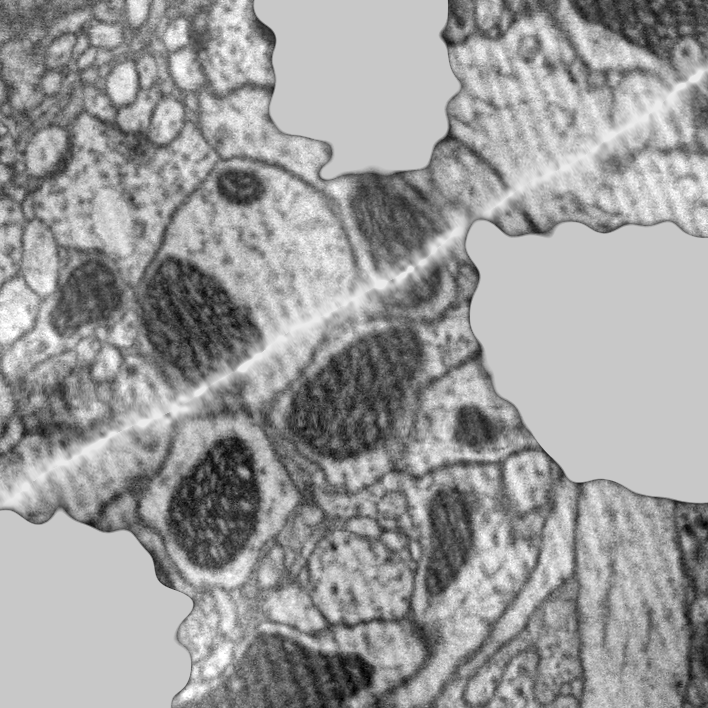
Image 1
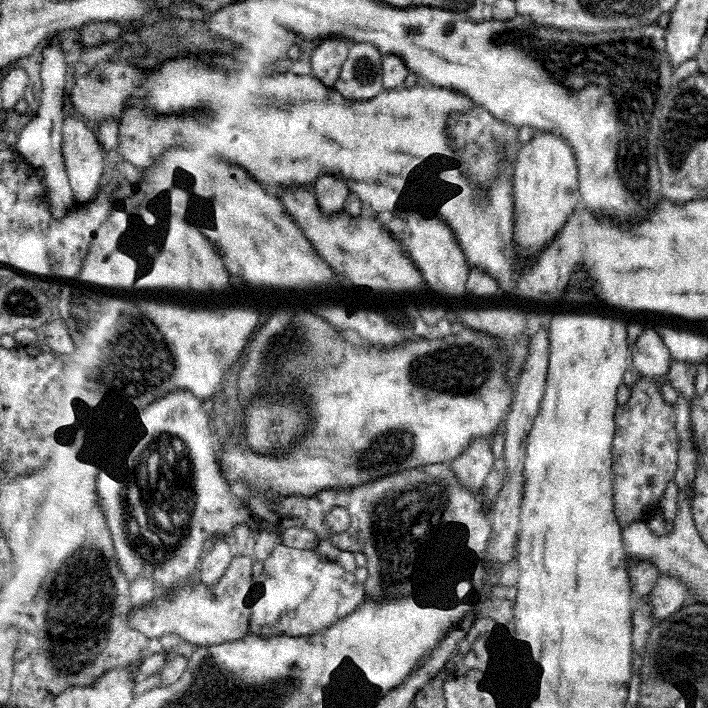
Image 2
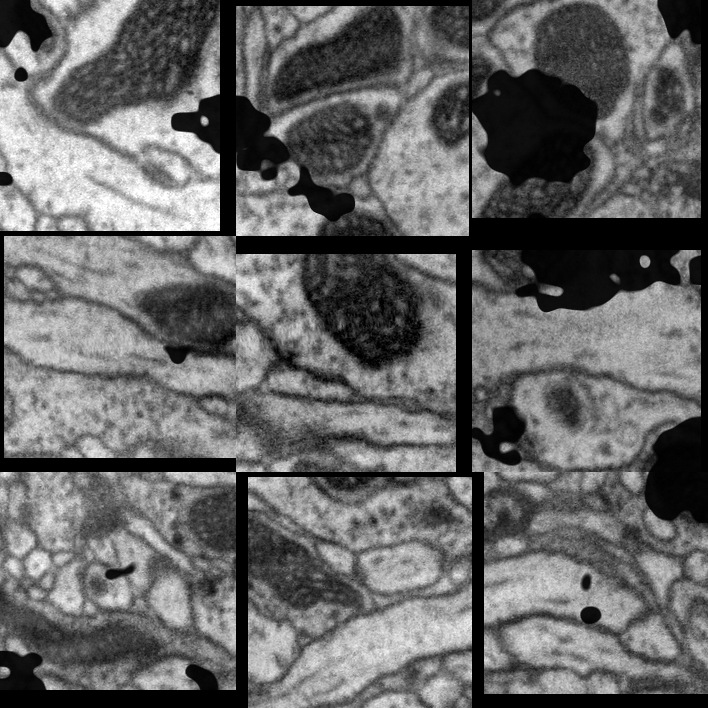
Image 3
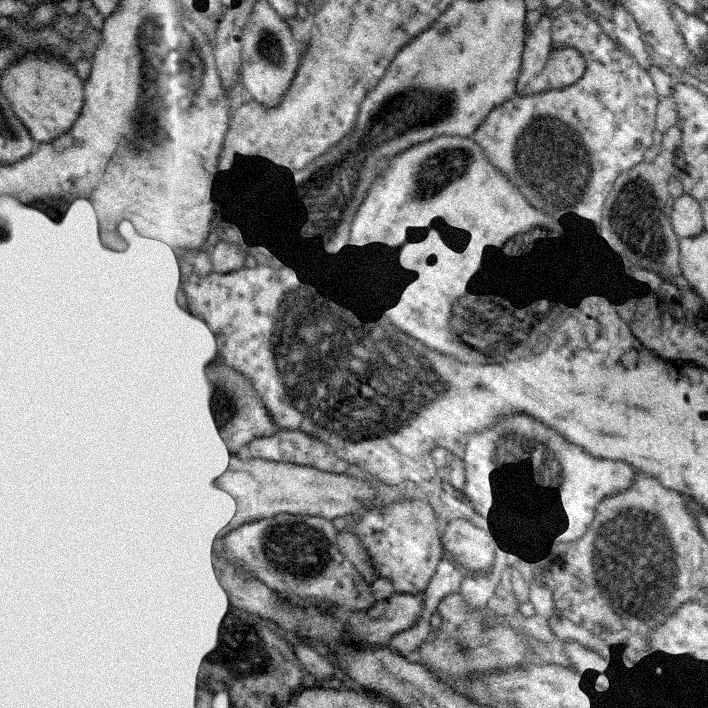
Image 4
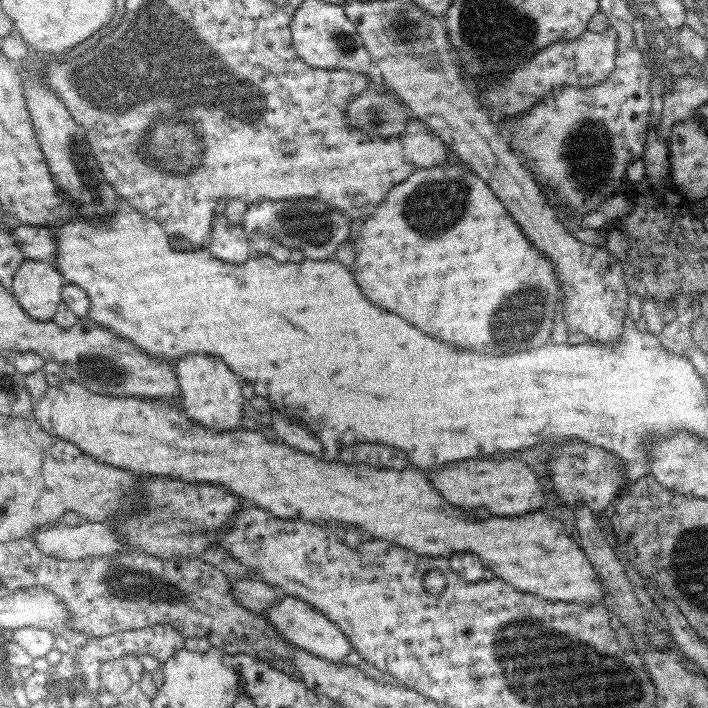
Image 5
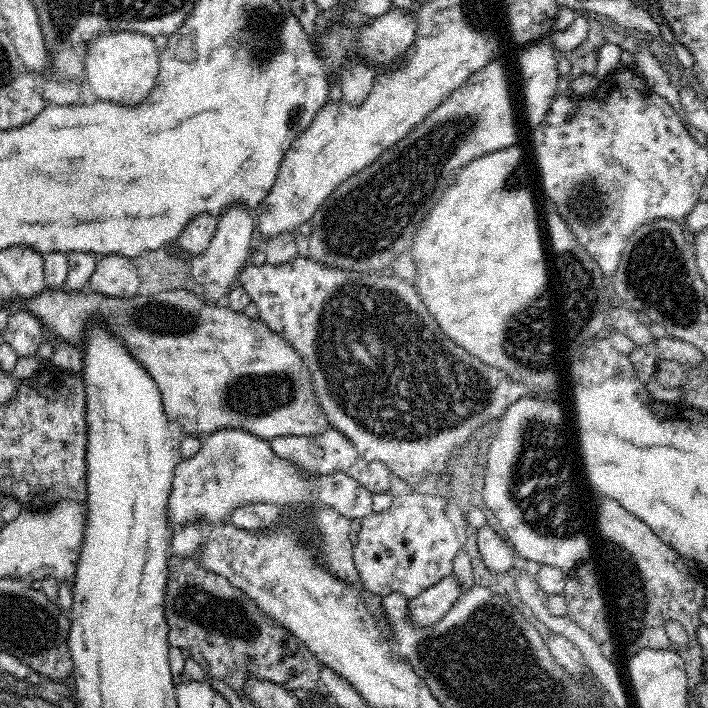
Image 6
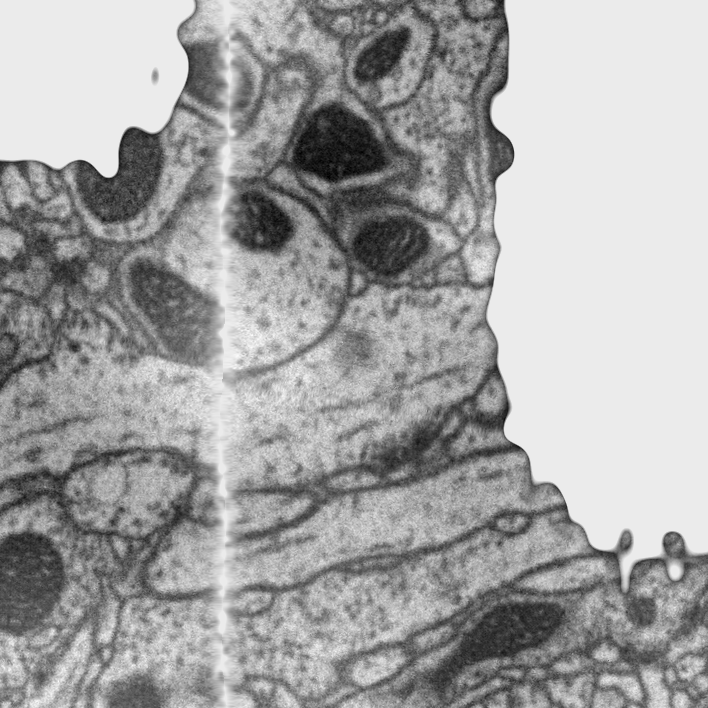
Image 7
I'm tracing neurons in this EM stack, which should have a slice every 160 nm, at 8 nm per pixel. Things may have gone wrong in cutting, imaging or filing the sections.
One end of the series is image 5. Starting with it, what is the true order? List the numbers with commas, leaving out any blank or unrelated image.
5, 7, 3, 4, 6, 1, 2

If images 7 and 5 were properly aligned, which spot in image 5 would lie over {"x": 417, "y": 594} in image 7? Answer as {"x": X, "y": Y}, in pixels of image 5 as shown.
{"x": 301, "y": 564}

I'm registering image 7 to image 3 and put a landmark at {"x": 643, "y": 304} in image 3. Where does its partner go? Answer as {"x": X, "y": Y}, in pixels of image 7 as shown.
{"x": 63, "y": 378}

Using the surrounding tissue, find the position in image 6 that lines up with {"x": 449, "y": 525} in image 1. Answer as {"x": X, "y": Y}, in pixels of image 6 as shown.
{"x": 310, "y": 491}

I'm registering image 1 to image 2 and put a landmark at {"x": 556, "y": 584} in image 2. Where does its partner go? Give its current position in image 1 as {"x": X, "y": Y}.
{"x": 613, "y": 568}

